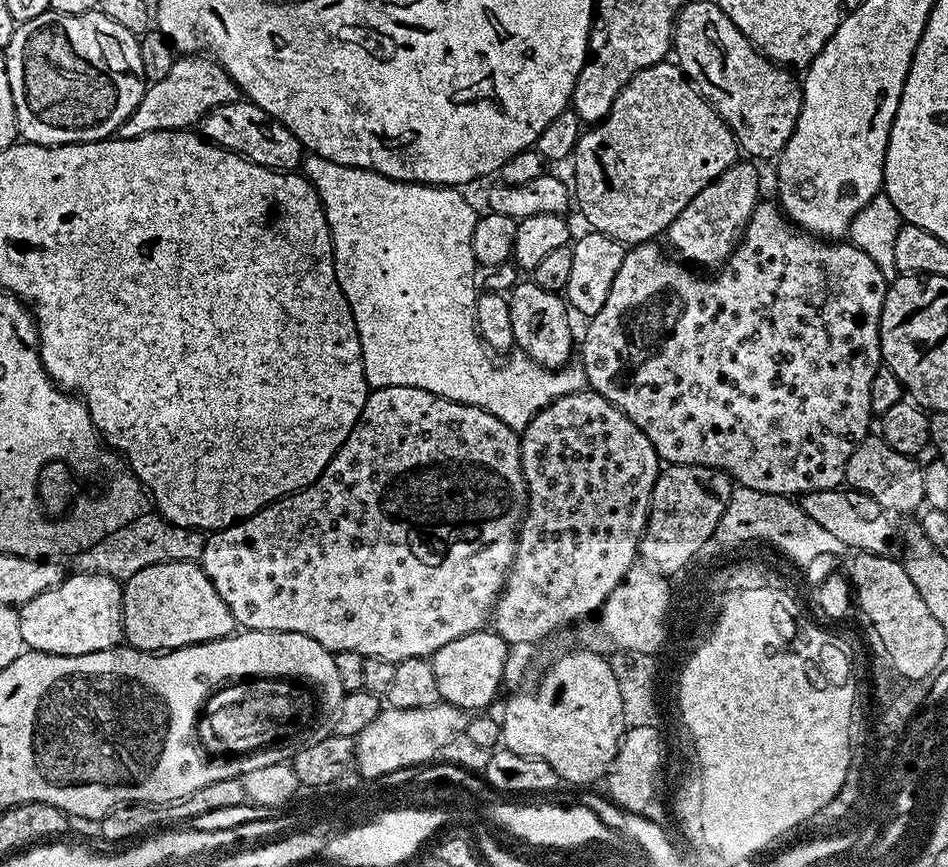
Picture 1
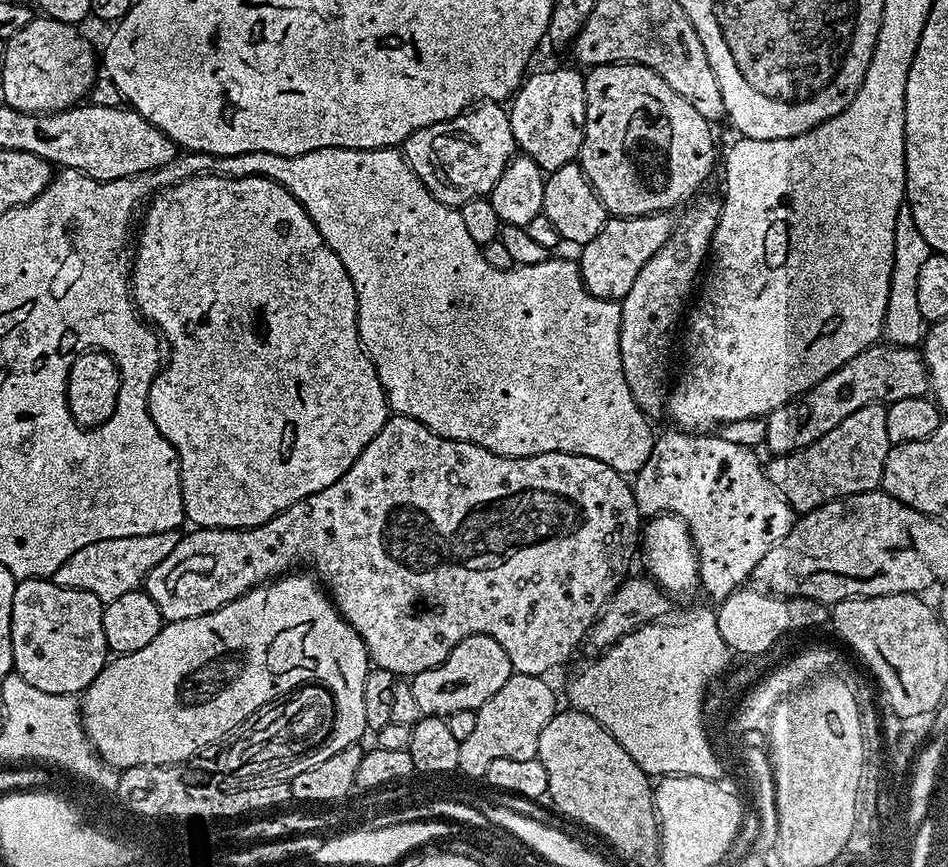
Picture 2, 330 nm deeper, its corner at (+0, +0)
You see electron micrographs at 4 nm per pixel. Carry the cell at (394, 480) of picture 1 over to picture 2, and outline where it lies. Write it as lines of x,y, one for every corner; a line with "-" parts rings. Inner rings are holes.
392,414
392,415
389,415
389,417
388,417
388,420
387,420
387,422
386,422
386,423
384,423
384,425
383,425
383,426
382,426
382,430
378,430
378,434
374,434
374,438
373,438
373,439
372,439
372,441
371,441
371,442
370,442
370,446
366,446
366,450
362,450
362,454
358,454
358,458
357,458
357,459
356,459
356,461
355,461
355,462
354,462
354,466
350,466
350,470
346,470
346,474
342,474
342,478
338,478
338,482
334,482
334,486
326,486
326,490
318,490
318,494
310,494
310,495
309,495
309,496
307,496
307,497
306,497
306,498
305,498
305,500
299,500
299,501
298,501
298,502
294,502
294,506
290,506
290,507
289,507
289,508
287,508
287,509
286,509
286,511
285,511
285,512
280,512
280,513
279,513
279,514
278,514
278,515
277,515
277,516
275,516
275,517
274,517
274,518
270,518
270,522
266,522
266,523
265,523
265,524
263,524
263,525
262,525
262,526
254,526
254,527
253,527
253,528
245,528
245,529
243,529
243,528
196,528
196,529
195,529
195,530
192,530
192,533
190,533
190,534
189,534
189,536
187,536
187,534
184,534
184,535
181,535
181,537
180,537
180,540
179,540
179,542
178,542
178,543
177,543
177,545
176,545
176,546
174,546
174,550
172,550
172,551
171,551
171,552
170,552
170,554
168,554
168,555
167,555
167,556
166,556
166,558
164,558
164,559
162,559
162,562
158,562
158,564
157,564
157,565
156,565
156,566
154,566
154,568
153,568
153,569
150,569
150,571
149,571
149,572
148,572
148,575
147,575
147,576
146,576
146,577
145,577
145,579
144,579
144,583
143,583
143,585
142,585
142,588
143,588
143,591
145,591
145,592
147,592
147,594
148,594
148,597
150,597
150,599
151,599
151,600
152,600
152,601
153,601
153,602
154,602
154,606
158,606
158,610
159,610
159,611
160,611
160,613
161,613
161,614
163,614
163,616
164,616
164,619
165,619
165,621
168,621
168,622
171,622
171,621
174,621
174,620
185,620
185,619
186,619
186,618
198,618
198,617
199,617
199,616
200,616
200,615
206,615
206,614
210,614
210,613
211,613
211,612
217,612
217,611
218,611
218,609
220,609
220,608
221,608
221,607
222,607
222,606
226,606
226,605
227,605
227,604
228,604
228,603
229,603
229,602
230,602
230,601
232,601
232,600
236,600
236,599
237,599
237,598
238,598
238,597
240,597
240,596
245,596
245,595
246,595
246,594
247,594
247,593
248,593
248,591
249,591
249,590
251,590
251,588
255,588
255,587
257,587
257,586
259,586
259,585
262,585
262,584
267,584
267,583
269,583
269,581
271,581
271,580
272,580
272,579
273,579
273,578
279,578
279,577
281,577
281,576
283,576
283,575
285,575
285,573
287,573
287,572
288,572
288,571
289,571
289,570
292,570
292,569
295,569
295,568
292,568
292,567
294,567
294,566
295,566
295,564
309,564
309,566
310,566
310,567
312,567
312,568
313,568
313,569
312,569
312,568
309,568
309,569
311,569
311,571
312,571
312,572
313,572
313,573
315,573
315,575
316,575
316,576
317,576
317,577
319,577
319,579
320,579
320,580
321,580
321,581
322,581
322,584
323,584
323,587
324,587
324,588
325,588
325,589
327,589
327,591
328,591
328,592
329,592
329,593
330,593
330,599
331,599
331,601
332,601
332,603
333,603
333,604
335,604
335,606
336,606
336,610
337,610
337,612
339,612
339,613
340,613
340,615
341,615
341,616
343,616
343,617
344,617
344,621
345,621
345,622
346,622
346,623
348,623
348,624
349,624
349,625
350,625
350,627
352,627
352,628
353,628
353,629
354,629
354,631
355,631
355,632
357,632
357,633
358,633
358,635
359,635
359,636
360,636
360,637
361,637
361,638
362,638
362,642
363,642
363,643
364,643
364,645
365,645
365,646
366,646
366,647
368,647
368,659
369,659
369,661
371,661
371,663
372,663
372,664
373,664
373,665
375,665
375,667
377,667
377,668
381,668
381,669
382,669
382,670
386,670
386,671
387,671
387,672
391,672
391,673
392,673
392,675
393,675
393,677
396,677
396,678
411,678
411,677
413,677
413,676
416,676
416,675
418,675
418,674
419,674
419,672
421,672
421,671
422,671
422,670
430,670
430,669
431,669
431,668
433,668
433,667
434,667
434,666
438,666
438,665
439,665
439,664
441,664
441,663
442,663
442,661
443,661
443,660
444,660
444,659
445,659
445,658
446,658
446,657
448,657
448,655
449,655
449,654
451,654
451,653
452,653
452,651
453,651
453,650
454,650
454,646
458,646
458,642
462,642
462,641
463,641
463,640
465,640
465,639
466,639
466,638
470,638
470,637
471,637
471,636
493,636
493,638
495,638
495,640
497,640
497,641
498,641
498,643
500,643
500,645
501,645
501,646
502,646
502,650
506,650
506,654
507,654
507,655
508,655
508,657
509,657
509,658
510,658
510,662
511,662
511,663
512,663
512,671
513,671
513,673
518,673
518,672
521,672
521,673
522,673
522,674
530,674
530,675
531,675
531,676
544,676
544,675
545,675
545,674
548,674
548,671
550,671
550,670
551,670
551,668
556,668
556,667
558,667
558,666
559,666
559,664
564,664
564,663
566,663
566,662
567,662
567,660
568,660
568,659
570,659
570,658
571,658
571,656
572,656
572,651
574,651
574,650
575,650
575,648
576,648
576,647
578,647
578,646
579,646
579,644
580,644
580,643
582,643
582,642
583,642
583,640
584,640
584,643
585,643
585,640
586,640
586,637
587,637
587,636
588,636
588,635
589,635
589,633
591,633
591,632
592,632
592,631
593,631
593,628
594,628
594,625
595,625
595,624
596,624
596,623
597,623
597,621
599,621
599,619
600,619
600,617
601,617
601,615
602,615
602,613
603,613
603,611
604,611
604,609
605,609
605,607
606,607
606,605
607,605
607,603
608,603
608,601
609,601
609,600
611,600
611,599
612,599
612,597
613,597
613,595
614,595
614,593
615,593
615,592
617,592
617,591
618,591
618,590
619,590
619,589
620,589
620,586
621,586
621,584
623,584
623,583
624,583
624,581
625,581
625,579
626,579
626,577
627,577
627,576
628,576
628,575
629,575
629,572
628,572
628,567
630,567
630,566
631,566
631,564
632,564
632,555
634,555
634,554
635,554
635,552
636,552
636,555
637,555
637,552
638,552
638,545
639,545
639,544
640,544
640,543
641,543
641,540
642,540
642,515
641,515
641,512
640,512
640,510
639,510
639,508
638,508
638,502
636,502
636,501
635,501
635,494
634,494
634,492
633,492
633,485
632,485
632,484
631,484
631,483
629,483
629,481
628,481
628,480
627,480
627,482
626,482
626,481
624,481
624,480
627,480
627,479
625,479
625,477
624,477
624,476
623,476
623,475
621,475
621,473
619,473
619,472
615,472
615,470
614,470
614,469
612,469
612,468
611,468
611,467
610,467
610,466
606,466
606,462
598,462
598,458
586,458
586,457
585,457
585,456
575,456
575,455
574,455
574,454
562,454
562,453
561,453
561,452
551,452
551,453
550,453
550,454
534,454
534,455
533,455
533,456
499,456
499,455
498,455
498,454
494,454
494,453
493,453
493,452
491,452
491,451
490,451
490,450
486,450
486,449
485,449
485,448
483,448
483,447
482,447
482,446
478,446
478,445
477,445
477,444
475,444
475,443
474,443
474,442
458,442
458,441
457,441
457,440
451,440
451,439
450,439
450,438
442,438
442,437
441,437
441,436
439,436
439,435
438,435
438,434
434,434
434,430
430,430
430,429
429,429
429,428
427,428
427,427
426,427
426,426
422,426
422,422
418,422
418,421
417,421
417,420
415,420
415,419
414,419
414,418
410,418
410,417
409,417
409,416
397,416
397,415
395,415
395,414

